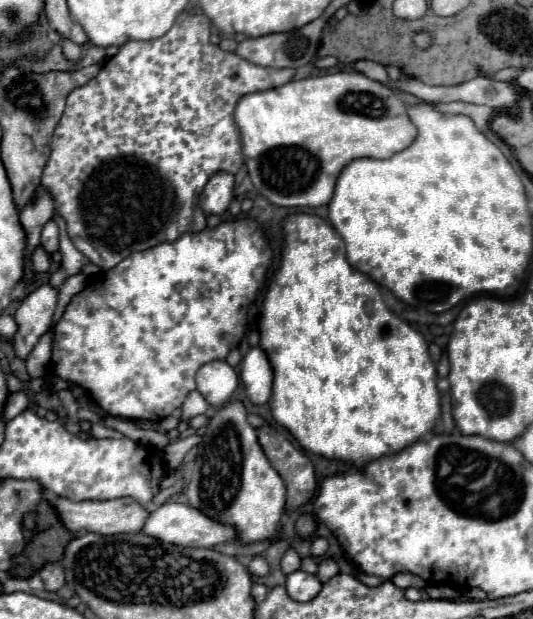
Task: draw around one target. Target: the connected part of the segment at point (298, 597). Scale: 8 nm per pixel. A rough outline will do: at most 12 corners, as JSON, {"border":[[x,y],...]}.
{"border":[[312,573],[288,575],[286,591],[294,601],[310,601],[322,583]]}

